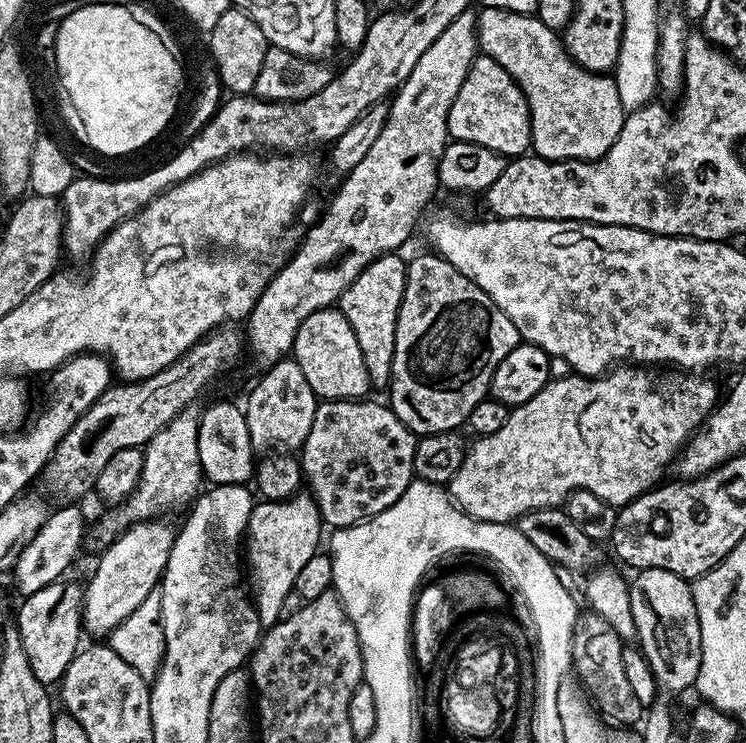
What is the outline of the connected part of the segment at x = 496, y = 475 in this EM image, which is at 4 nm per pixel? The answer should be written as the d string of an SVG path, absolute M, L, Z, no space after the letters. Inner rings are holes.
M616 366L599 376L582 376L567 374L561 380L549 379L547 386L538 390L534 398L525 404L517 404L509 411L506 422L498 429L498 434L486 434L473 439L470 447L464 453L464 461L458 466L452 479L446 485L449 496L455 500L468 516L475 520L485 520L491 524L507 524L515 522L530 510L543 508L558 508L567 501L568 495L577 490L590 490L590 494L598 494L608 504L623 506L638 498L643 492L650 492L665 479L664 471L673 467L674 461L680 455L685 444L692 438L692 433L707 421L708 415L718 403L716 384L707 380L707 375L697 374L692 370L657 370L652 366Z

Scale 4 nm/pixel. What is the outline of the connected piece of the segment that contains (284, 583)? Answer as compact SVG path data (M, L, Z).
M304 490L285 500L264 500L253 507L246 533L246 576L252 579L250 596L261 625L276 624L285 615L284 603L293 595L302 565L321 547L320 528L318 506Z

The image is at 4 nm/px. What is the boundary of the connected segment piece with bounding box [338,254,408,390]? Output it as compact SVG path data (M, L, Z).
M389 254L372 260L350 282L350 286L340 295L338 307L341 314L350 322L362 350L362 362L366 362L368 383L373 389L389 387L394 360L394 330L396 315L400 309L400 299L404 296L408 266L405 257Z

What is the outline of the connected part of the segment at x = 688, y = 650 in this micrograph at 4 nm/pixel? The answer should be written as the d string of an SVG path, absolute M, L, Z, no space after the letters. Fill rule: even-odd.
M657 567L641 569L629 585L637 641L654 674L657 689L682 692L695 685L701 670L701 624L689 581Z

